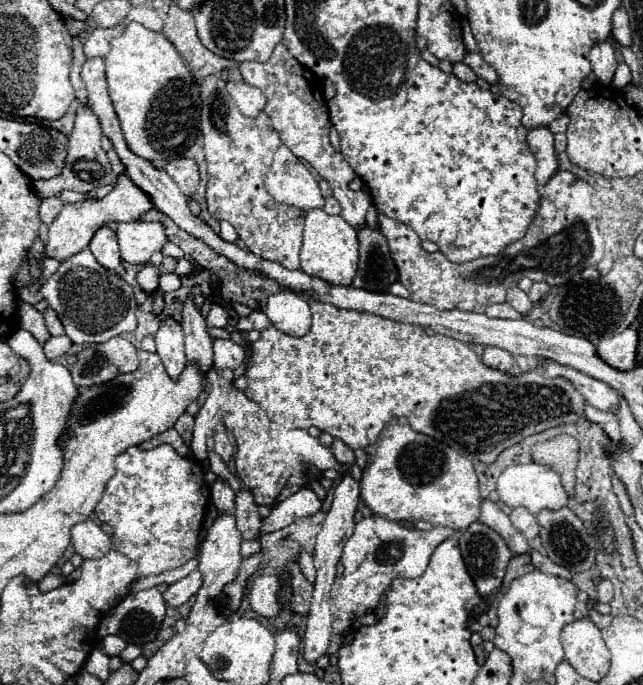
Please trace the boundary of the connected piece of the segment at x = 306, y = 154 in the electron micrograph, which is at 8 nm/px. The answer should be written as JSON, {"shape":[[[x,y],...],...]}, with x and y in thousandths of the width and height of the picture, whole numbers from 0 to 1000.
{"shape":[[[432,64],[426,70],[426,79],[420,82],[417,91],[376,91],[370,99],[373,99],[379,120],[404,128],[414,137],[417,146],[411,155],[411,164],[420,169],[426,190],[432,190],[439,210],[448,213],[463,231],[476,234],[513,269],[519,289],[532,301],[532,318],[544,330],[563,333],[569,307],[575,304],[579,292],[572,280],[547,280],[541,274],[554,251],[532,231],[532,225],[516,216],[510,204],[513,169],[510,169],[507,146],[501,140],[504,137],[501,117],[488,105],[482,105],[476,96],[470,96],[463,88],[457,88],[457,82],[451,82],[442,64]]]}

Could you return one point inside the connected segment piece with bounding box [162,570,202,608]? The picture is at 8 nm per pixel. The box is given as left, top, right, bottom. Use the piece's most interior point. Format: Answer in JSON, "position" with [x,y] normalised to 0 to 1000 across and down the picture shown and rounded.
{"position":[274,867]}

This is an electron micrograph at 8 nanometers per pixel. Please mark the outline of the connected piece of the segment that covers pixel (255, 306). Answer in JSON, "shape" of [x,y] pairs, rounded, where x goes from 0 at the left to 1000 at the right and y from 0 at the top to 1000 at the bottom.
{"shape":[[[236,304],[233,309],[227,309],[227,315],[221,315],[218,321],[252,321],[252,327],[258,327],[258,345],[261,345],[264,353],[271,353],[274,359],[280,359],[280,362],[283,362],[292,374],[299,374],[314,391],[320,391],[320,394],[339,400],[339,406],[345,409],[345,435],[348,435],[351,444],[379,444],[379,447],[386,447],[386,450],[392,450],[392,453],[411,453],[411,450],[414,450],[414,438],[417,438],[420,429],[435,426],[435,423],[445,423],[445,420],[439,420],[432,412],[404,403],[401,397],[389,397],[389,394],[383,394],[383,391],[370,391],[364,382],[351,380],[345,371],[336,371],[336,368],[333,368],[323,356],[317,356],[314,350],[308,350],[308,347],[295,345],[292,339],[280,336],[261,315],[255,315],[255,312],[252,312],[249,307],[243,307],[243,304]]]}

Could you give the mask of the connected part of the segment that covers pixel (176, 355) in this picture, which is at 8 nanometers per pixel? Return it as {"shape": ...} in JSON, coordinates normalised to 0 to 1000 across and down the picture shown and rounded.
{"shape":[[[255,464],[249,470],[246,485],[240,488],[243,493],[243,514],[252,523],[252,531],[258,534],[258,543],[267,552],[277,552],[283,537],[289,534],[289,520],[286,520],[286,485],[283,476],[271,464]]]}

